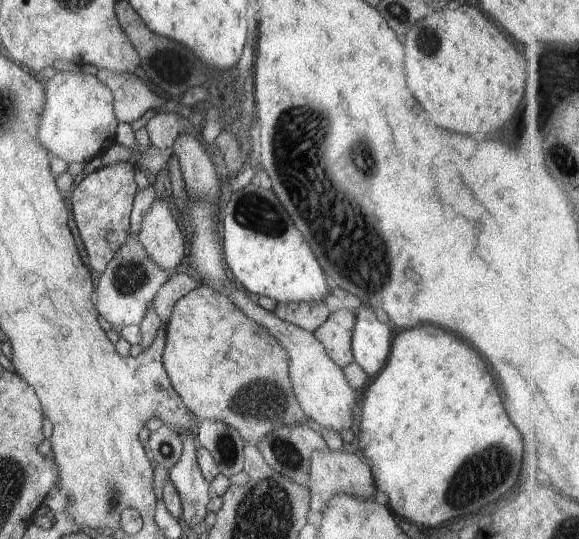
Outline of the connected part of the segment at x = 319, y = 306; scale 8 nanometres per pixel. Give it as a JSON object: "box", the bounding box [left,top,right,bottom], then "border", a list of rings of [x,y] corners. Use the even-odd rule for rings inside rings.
{"box":[272,299,329,333],"border":[[[324,299],[277,303],[272,312],[279,320],[291,323],[293,326],[308,330],[312,333],[320,324],[323,324],[329,312]]]}

